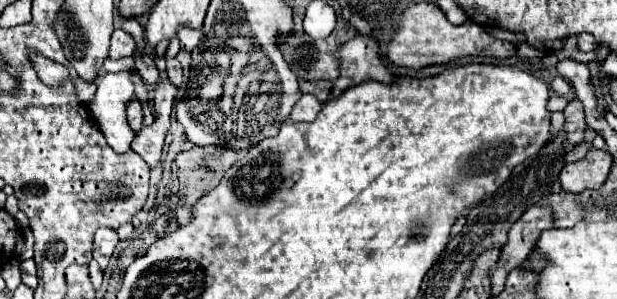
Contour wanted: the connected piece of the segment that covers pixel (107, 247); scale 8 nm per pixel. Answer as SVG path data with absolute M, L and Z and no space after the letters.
M100 228L96 232L96 236L94 236L94 260L98 262L100 270L106 270L116 244L118 244L118 234L114 230Z

